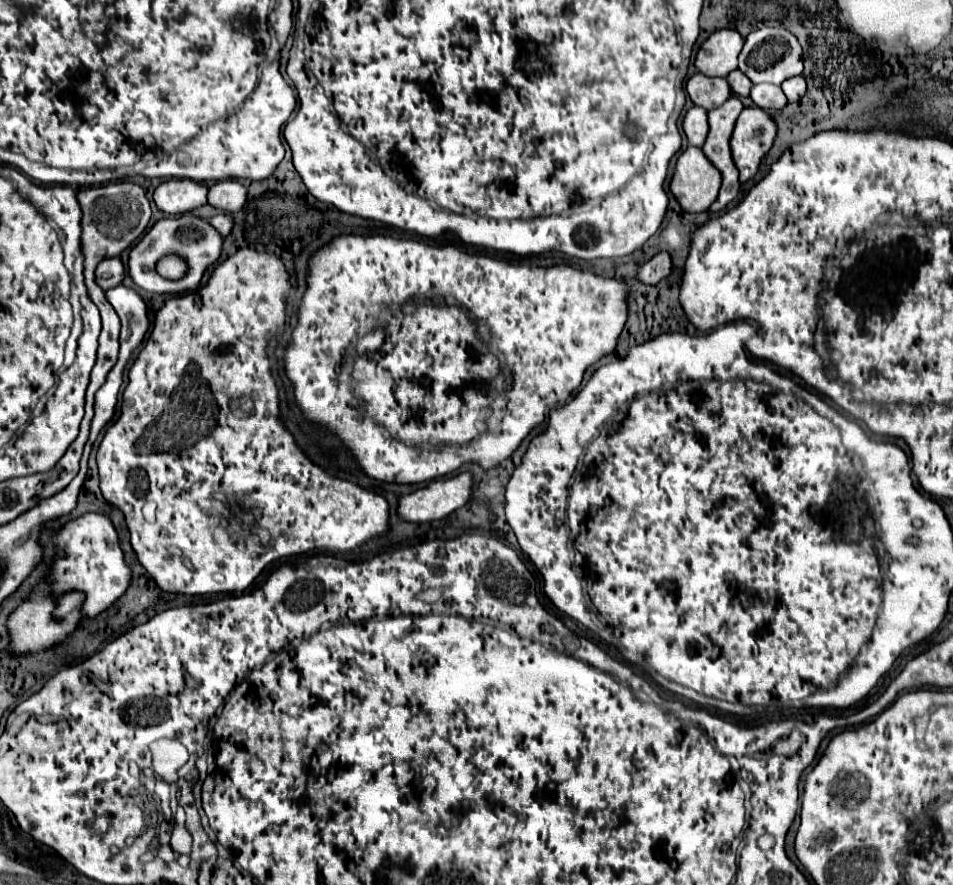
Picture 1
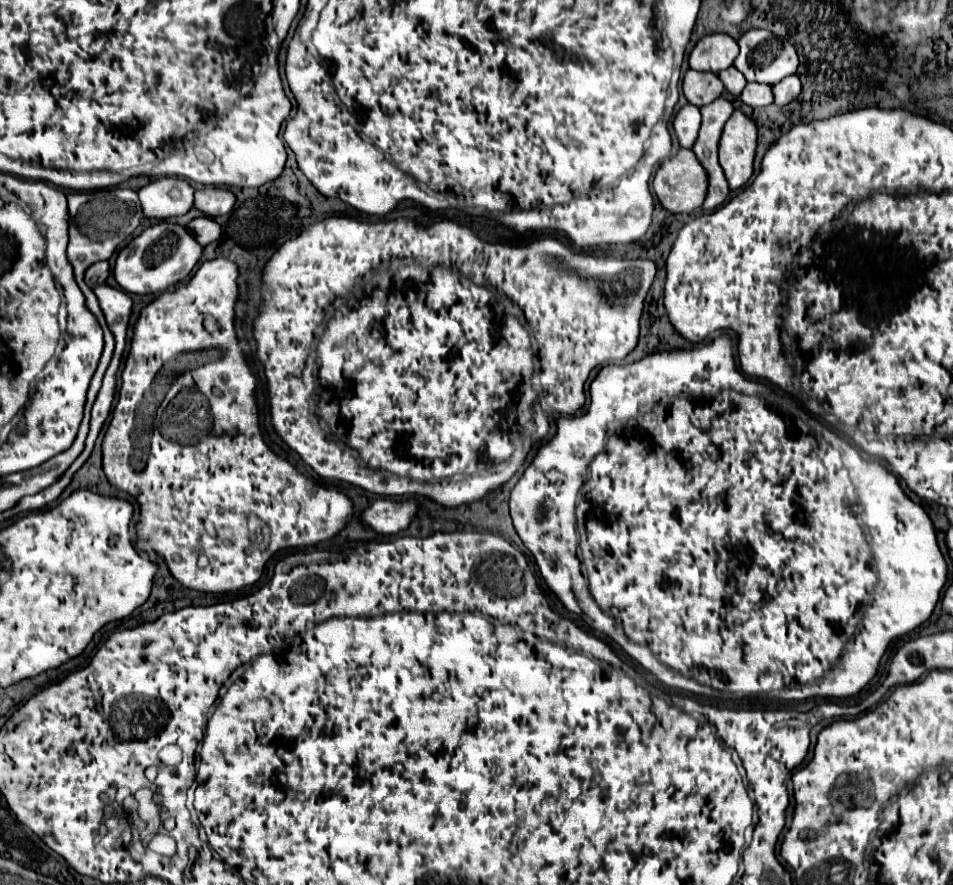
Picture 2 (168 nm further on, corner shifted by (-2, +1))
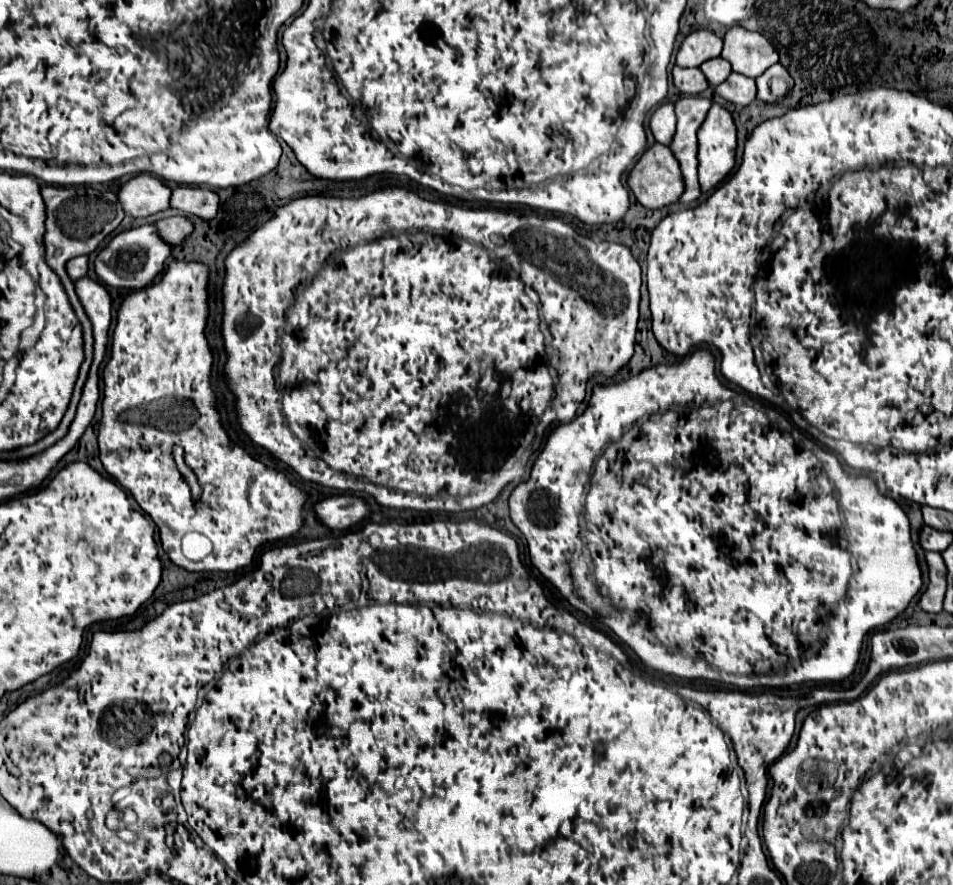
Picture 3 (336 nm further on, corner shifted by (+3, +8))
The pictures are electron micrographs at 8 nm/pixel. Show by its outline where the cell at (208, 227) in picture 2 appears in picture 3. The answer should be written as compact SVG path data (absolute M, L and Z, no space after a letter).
M167 217L163 221L157 221L157 229L159 235L171 243L171 245L181 245L185 241L185 237L189 237L195 229L193 221L189 217Z

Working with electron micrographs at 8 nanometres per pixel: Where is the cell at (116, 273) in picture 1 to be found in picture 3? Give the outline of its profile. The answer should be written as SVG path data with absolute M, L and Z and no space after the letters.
M87 255L75 257L75 259L71 259L71 261L67 263L67 273L71 275L71 279L73 279L73 281L77 281L77 279L85 277L85 275L87 275L87 271L89 271L89 257L87 257Z

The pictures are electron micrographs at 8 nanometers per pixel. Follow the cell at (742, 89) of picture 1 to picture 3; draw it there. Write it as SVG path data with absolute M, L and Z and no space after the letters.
M723 57L709 59L709 61L703 63L699 69L703 71L703 75L707 77L707 81L709 81L711 85L719 85L719 83L723 83L723 81L731 75L731 71L733 71L733 69L731 69L731 63L725 61Z

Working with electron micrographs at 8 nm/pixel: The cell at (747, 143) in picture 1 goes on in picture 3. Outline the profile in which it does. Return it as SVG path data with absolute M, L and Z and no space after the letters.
M713 105L699 133L699 183L703 193L717 187L735 167L737 127L723 105Z

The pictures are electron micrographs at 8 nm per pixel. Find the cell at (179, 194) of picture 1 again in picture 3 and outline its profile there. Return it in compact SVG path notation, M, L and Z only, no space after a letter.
M141 173L141 175L129 179L121 187L119 201L127 215L147 217L147 215L169 209L171 193L173 191L165 181L159 181L159 177Z

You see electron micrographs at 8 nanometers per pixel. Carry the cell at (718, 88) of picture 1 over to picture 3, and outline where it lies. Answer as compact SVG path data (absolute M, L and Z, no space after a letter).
M673 67L673 83L685 95L699 95L709 87L709 81L701 73L701 69Z

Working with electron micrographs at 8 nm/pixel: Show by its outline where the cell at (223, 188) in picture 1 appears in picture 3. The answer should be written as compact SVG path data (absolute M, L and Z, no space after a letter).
M181 185L181 187L173 189L171 207L179 209L185 215L213 219L219 209L219 195L211 189L205 189L205 187Z

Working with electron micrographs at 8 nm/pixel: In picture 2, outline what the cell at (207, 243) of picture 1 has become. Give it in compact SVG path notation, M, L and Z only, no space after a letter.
M162 222L146 228L118 252L114 278L128 294L158 294L188 278L200 256L202 246L196 244L194 236L184 226Z

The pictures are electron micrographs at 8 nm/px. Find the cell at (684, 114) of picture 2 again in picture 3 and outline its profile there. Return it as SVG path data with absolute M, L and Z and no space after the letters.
M663 103L661 107L657 107L657 111L651 117L651 131L659 143L671 143L671 137L675 135L675 121L677 117L673 103Z

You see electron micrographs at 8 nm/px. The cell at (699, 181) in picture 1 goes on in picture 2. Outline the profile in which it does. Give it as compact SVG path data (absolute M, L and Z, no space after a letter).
M680 148L678 154L666 158L654 174L652 190L660 204L672 212L694 212L706 196L706 174L692 150Z

